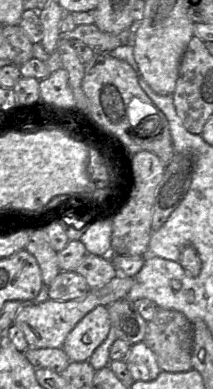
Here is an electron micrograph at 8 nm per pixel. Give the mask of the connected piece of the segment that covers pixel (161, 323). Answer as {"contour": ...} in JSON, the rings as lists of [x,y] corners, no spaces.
{"contour":[[[159,308],[153,319],[147,322],[143,342],[154,353],[161,371],[186,372],[192,369],[192,351],[194,341],[194,326],[183,313],[176,310]]]}

